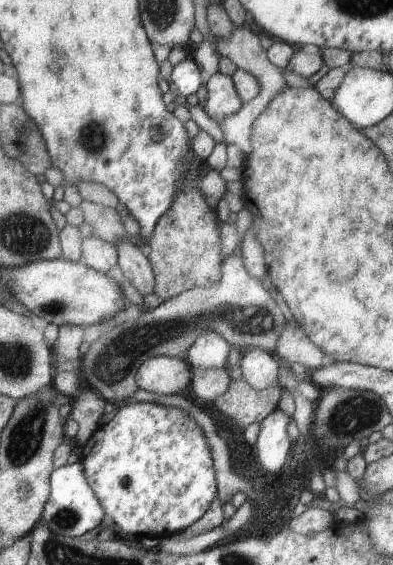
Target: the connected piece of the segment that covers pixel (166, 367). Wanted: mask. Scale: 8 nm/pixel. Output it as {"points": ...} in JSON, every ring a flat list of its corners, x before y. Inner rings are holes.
{"points":[[153,356,137,370,136,382,146,392,172,396,191,383,191,371,179,357]]}

